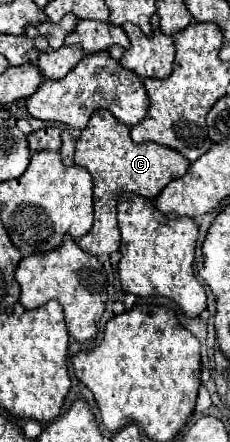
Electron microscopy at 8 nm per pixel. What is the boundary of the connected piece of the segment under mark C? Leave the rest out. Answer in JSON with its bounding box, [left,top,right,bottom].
[75,109,189,255]

